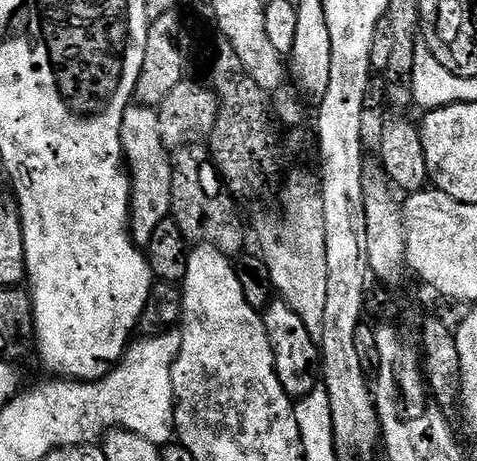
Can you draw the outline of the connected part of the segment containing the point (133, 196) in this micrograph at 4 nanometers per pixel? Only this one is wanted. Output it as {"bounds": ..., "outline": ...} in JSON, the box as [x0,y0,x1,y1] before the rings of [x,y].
{"bounds":[120,104,172,247],"outline":[[[132,104],[124,112],[124,120],[120,124],[120,140],[125,165],[130,175],[130,236],[138,243],[139,247],[155,241],[156,235],[163,229],[162,221],[171,217],[170,205],[172,204],[172,154],[160,136],[160,120],[157,109],[153,106]]]}

